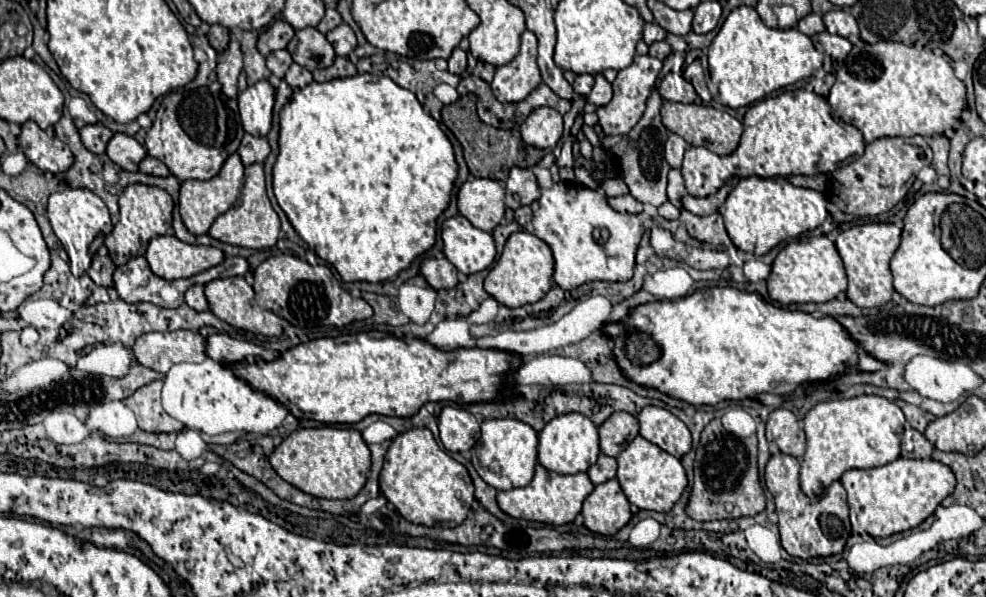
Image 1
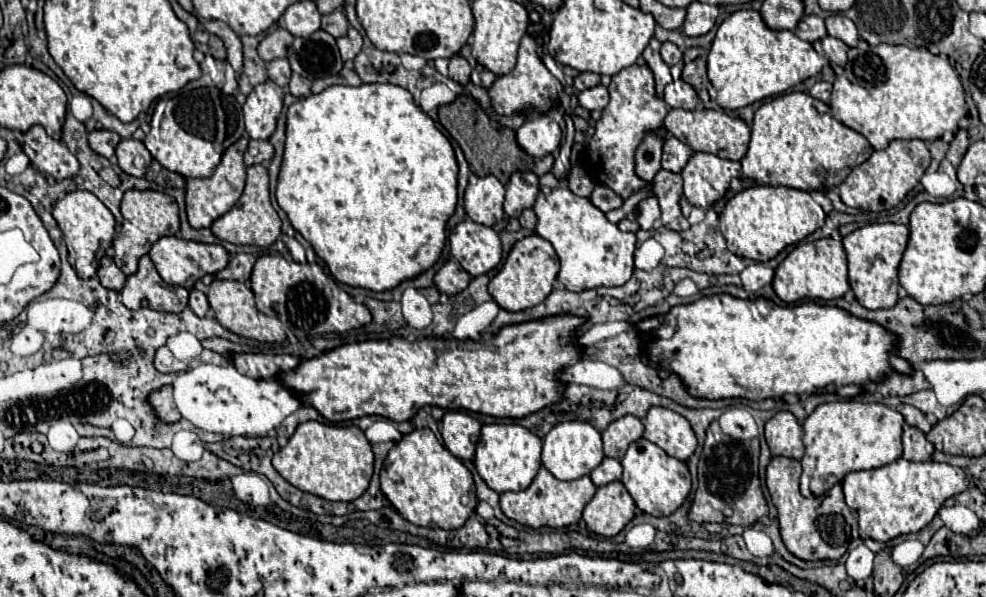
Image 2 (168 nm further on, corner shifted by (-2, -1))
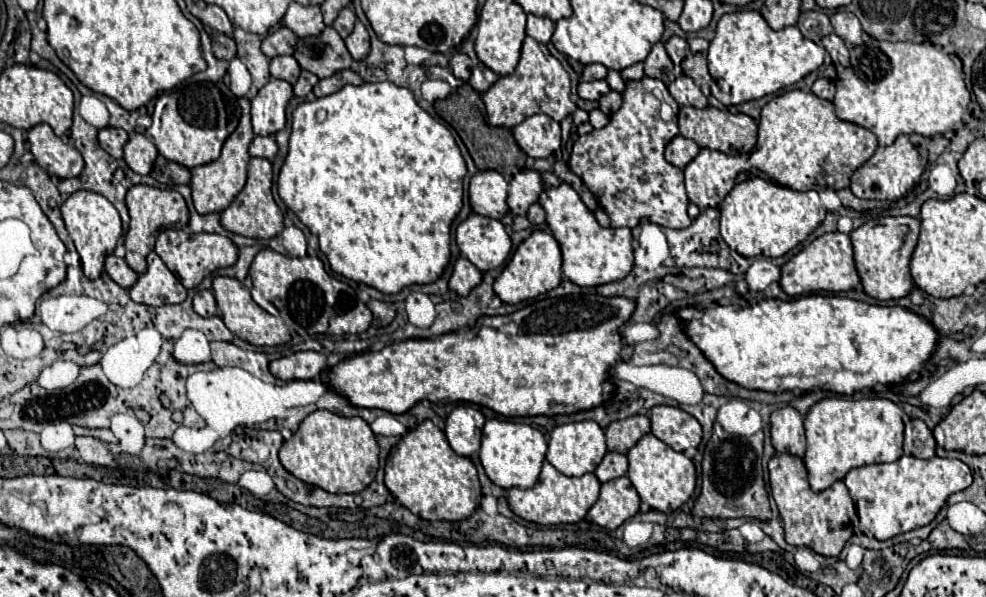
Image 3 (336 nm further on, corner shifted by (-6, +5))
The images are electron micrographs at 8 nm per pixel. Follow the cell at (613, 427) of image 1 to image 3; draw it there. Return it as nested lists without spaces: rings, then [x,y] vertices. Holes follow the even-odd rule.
[[[634,415],[622,421],[614,421],[606,427],[608,451],[628,453],[628,449],[632,449],[646,433],[650,433],[650,419],[646,415]]]

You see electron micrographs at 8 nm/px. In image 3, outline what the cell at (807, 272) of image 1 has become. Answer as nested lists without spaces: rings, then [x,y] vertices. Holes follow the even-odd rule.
[[[834,231],[826,233],[818,239],[814,239],[808,247],[804,247],[798,255],[794,255],[784,267],[782,267],[782,277],[780,277],[780,287],[786,295],[796,297],[796,295],[808,295],[808,293],[820,293],[820,291],[850,291],[860,283],[856,265],[854,265],[854,253],[852,253],[852,243],[850,237]]]

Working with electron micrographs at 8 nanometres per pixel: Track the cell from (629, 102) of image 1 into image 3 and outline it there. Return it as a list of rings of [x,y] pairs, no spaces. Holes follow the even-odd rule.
[[[650,77],[628,81],[622,105],[610,115],[608,125],[580,135],[570,153],[570,171],[592,191],[598,207],[608,213],[612,227],[632,229],[642,219],[672,229],[686,229],[692,223],[686,213],[690,201],[684,189],[684,171],[664,159],[664,149],[678,135],[678,125],[676,121],[664,123],[660,119],[660,99],[652,93],[656,85],[660,83]]]

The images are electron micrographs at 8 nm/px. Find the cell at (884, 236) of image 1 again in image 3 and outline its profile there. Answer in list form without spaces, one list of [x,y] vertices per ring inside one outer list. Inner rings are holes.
[[[880,217],[864,223],[862,227],[850,233],[854,245],[854,261],[860,273],[866,295],[888,301],[900,299],[912,289],[910,275],[910,257],[916,247],[920,233],[920,221],[914,217]]]

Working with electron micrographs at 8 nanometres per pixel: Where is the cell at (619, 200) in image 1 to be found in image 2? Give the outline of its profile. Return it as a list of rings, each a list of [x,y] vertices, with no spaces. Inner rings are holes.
[[[598,183],[598,185],[594,187],[594,191],[592,191],[592,195],[590,195],[590,201],[592,201],[600,211],[604,211],[604,213],[622,207],[622,203],[624,203],[624,199],[622,199],[620,195],[616,195],[610,187],[604,187],[602,183]]]

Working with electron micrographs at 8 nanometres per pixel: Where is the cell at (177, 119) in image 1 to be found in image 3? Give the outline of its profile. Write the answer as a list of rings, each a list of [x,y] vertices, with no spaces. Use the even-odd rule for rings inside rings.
[[[222,81],[190,83],[161,93],[156,99],[151,118],[152,125],[144,135],[156,145],[158,153],[192,169],[220,157],[224,141],[240,121],[240,105]]]

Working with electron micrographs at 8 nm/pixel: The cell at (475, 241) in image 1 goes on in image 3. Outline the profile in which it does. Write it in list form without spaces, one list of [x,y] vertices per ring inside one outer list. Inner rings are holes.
[[[472,213],[456,229],[456,243],[464,257],[468,257],[480,271],[500,267],[510,255],[512,243],[504,225],[496,219]]]

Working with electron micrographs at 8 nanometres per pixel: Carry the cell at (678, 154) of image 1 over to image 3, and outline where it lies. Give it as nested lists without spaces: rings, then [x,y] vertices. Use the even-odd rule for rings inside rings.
[[[676,135],[666,147],[666,161],[684,169],[698,153],[700,153],[700,147],[692,139]]]

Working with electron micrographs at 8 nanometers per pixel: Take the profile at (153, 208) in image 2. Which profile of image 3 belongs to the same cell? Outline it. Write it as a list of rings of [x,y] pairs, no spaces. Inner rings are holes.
[[[134,185],[126,195],[126,205],[128,205],[128,211],[130,211],[130,229],[128,229],[126,239],[124,239],[126,263],[136,273],[144,273],[146,257],[154,249],[154,241],[156,241],[158,233],[162,229],[168,229],[168,227],[174,227],[174,229],[188,227],[188,219],[190,219],[188,207],[186,207],[184,197],[178,191],[156,189],[156,187],[148,187],[148,185]]]

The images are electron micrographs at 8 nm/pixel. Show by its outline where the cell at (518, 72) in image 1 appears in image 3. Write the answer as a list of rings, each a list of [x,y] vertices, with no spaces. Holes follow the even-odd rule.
[[[526,37],[522,45],[522,57],[512,75],[500,77],[484,95],[482,101],[486,105],[488,123],[504,129],[512,129],[522,123],[526,117],[544,113],[554,121],[562,121],[572,115],[576,105],[570,101],[570,77],[562,63],[550,55],[536,39]]]

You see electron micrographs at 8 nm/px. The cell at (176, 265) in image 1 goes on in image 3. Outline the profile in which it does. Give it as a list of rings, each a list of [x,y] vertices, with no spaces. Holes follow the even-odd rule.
[[[164,229],[156,239],[156,253],[160,259],[168,265],[168,269],[178,275],[182,285],[186,289],[192,289],[200,284],[200,281],[210,275],[216,269],[230,267],[238,259],[238,247],[224,235],[216,233],[184,233],[182,229]]]

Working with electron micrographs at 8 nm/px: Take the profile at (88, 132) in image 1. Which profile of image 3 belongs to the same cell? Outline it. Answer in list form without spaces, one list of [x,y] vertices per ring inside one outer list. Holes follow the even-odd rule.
[[[106,127],[106,129],[100,129],[100,131],[98,131],[100,147],[102,147],[108,155],[112,155],[112,157],[116,157],[116,159],[120,159],[120,157],[124,155],[124,153],[122,153],[122,147],[126,145],[128,137],[130,137],[130,135],[128,135],[124,129]]]

